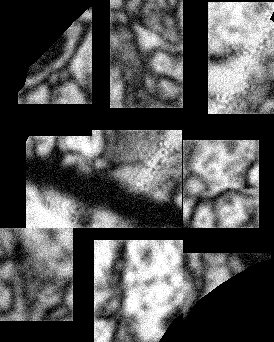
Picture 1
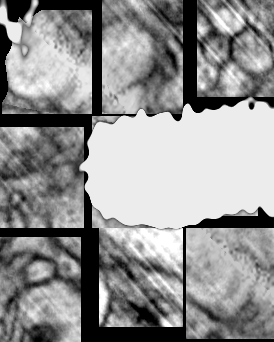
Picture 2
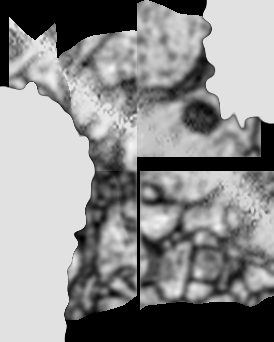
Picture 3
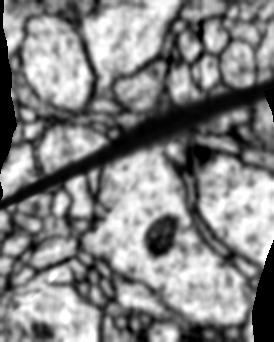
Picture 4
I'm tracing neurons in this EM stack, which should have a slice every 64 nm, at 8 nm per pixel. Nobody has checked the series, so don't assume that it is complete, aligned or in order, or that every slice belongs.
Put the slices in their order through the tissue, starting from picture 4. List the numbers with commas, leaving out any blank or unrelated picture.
4, 3, 2, 1

